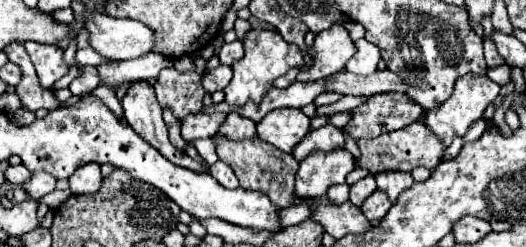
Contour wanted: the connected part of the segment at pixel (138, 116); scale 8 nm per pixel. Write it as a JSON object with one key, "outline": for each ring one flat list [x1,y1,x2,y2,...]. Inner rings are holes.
{"outline":[[138,80,138,82,130,84,126,96,122,98,122,108,124,108,124,116,126,116,128,124,134,128,134,132,142,134,142,138,146,138,146,142,150,142,164,158,168,158,170,162,174,162,182,168,204,172,204,168,198,162,194,162,188,154,184,156,184,152,176,150,170,144,168,130,166,130,166,124,162,118,162,108,156,102,152,84,148,84,146,80]]}

